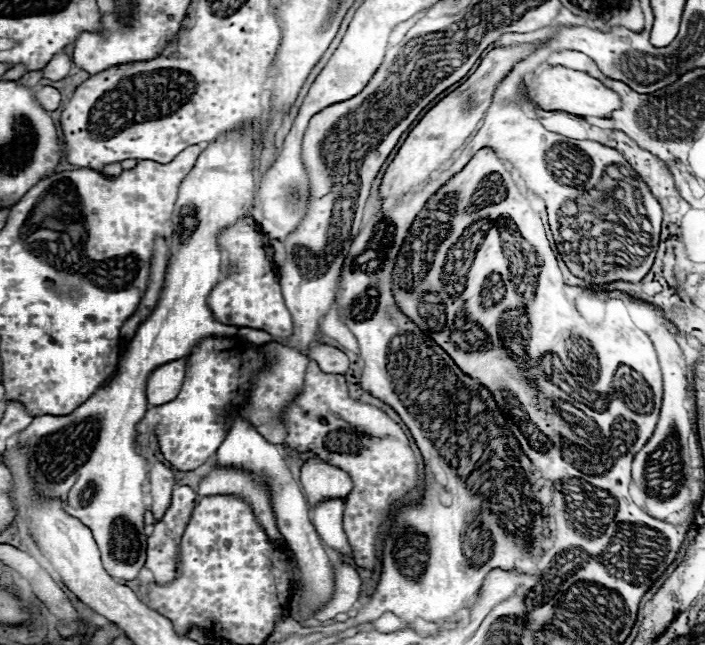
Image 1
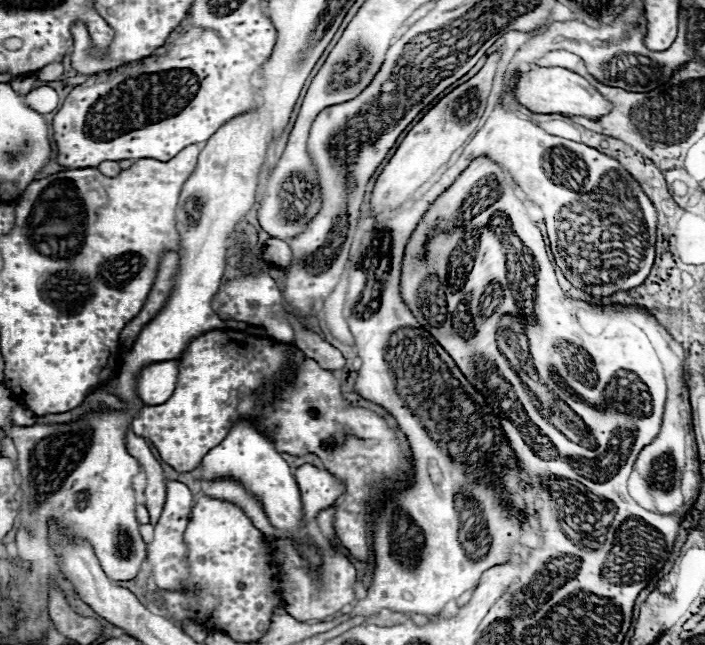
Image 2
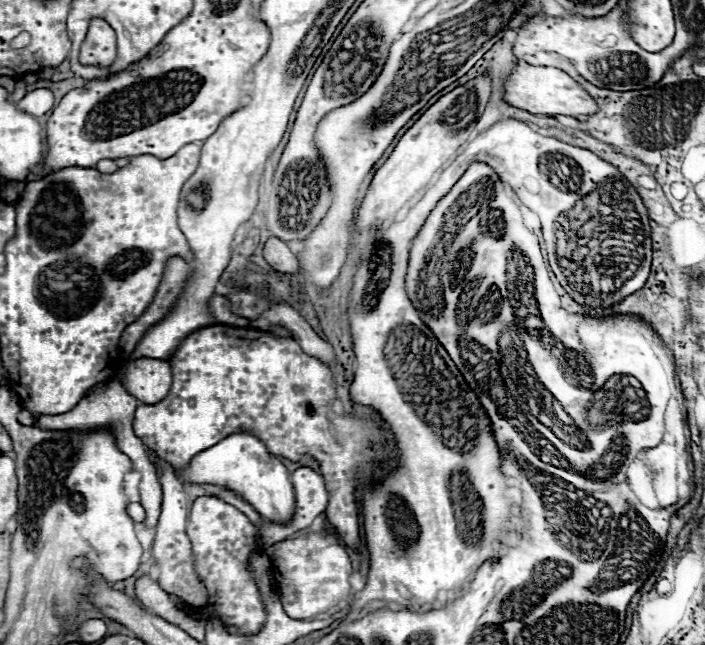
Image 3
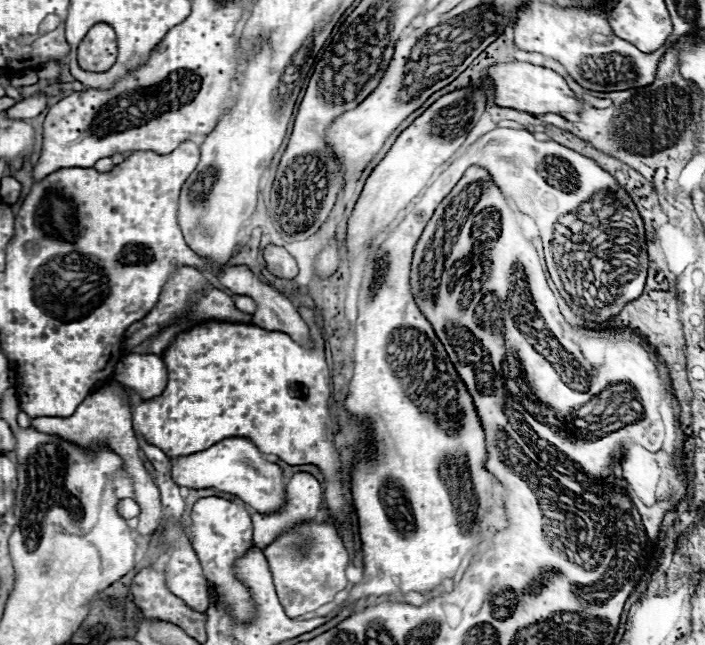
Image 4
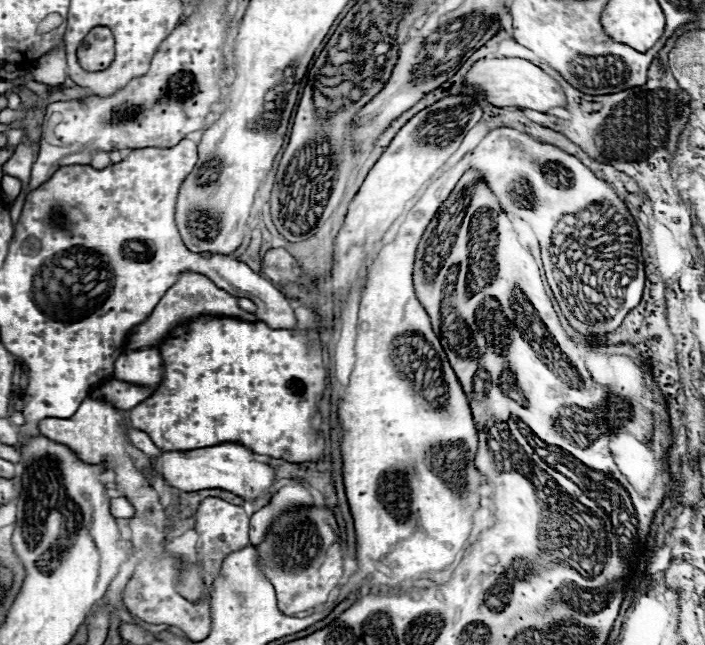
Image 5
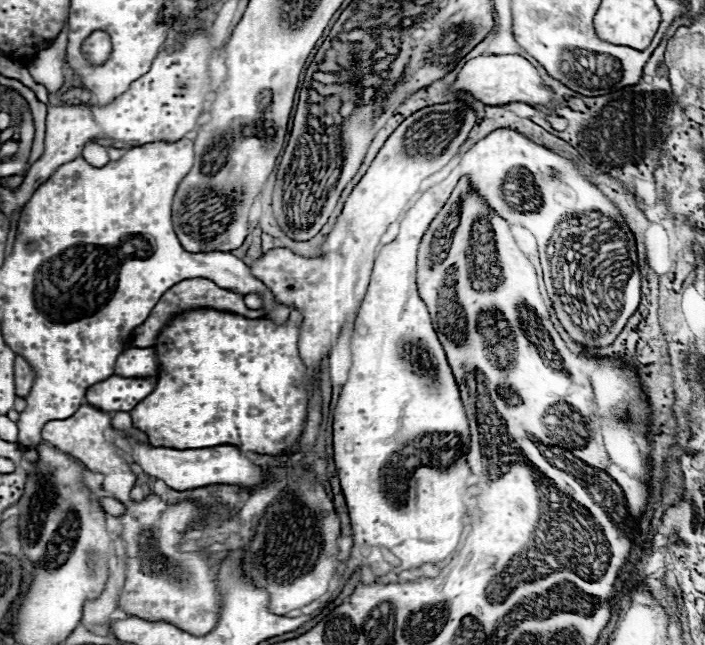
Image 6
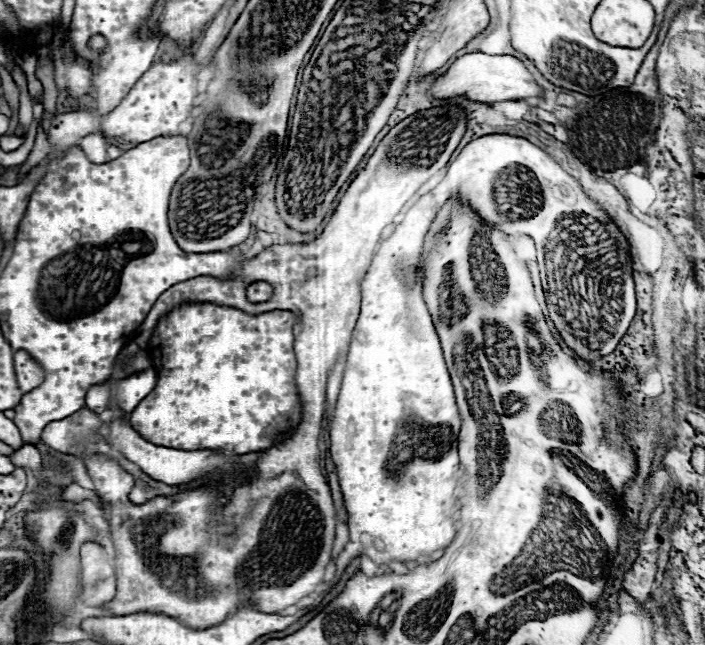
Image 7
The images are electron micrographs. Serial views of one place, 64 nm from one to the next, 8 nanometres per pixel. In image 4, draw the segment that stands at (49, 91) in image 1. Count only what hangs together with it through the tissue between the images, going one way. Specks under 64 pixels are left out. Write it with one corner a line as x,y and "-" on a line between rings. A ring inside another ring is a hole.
36,94
36,96
32,96
32,98
26,98
26,100
22,100
22,102
18,102
18,104
14,104
12,108
8,108
6,110
6,116
8,118
34,118
34,116
38,116
42,110
46,108
46,96
44,94

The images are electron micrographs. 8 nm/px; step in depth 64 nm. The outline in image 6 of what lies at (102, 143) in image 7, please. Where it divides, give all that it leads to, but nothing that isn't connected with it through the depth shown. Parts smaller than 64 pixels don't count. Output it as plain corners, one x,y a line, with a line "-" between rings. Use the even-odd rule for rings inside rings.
94,140
86,142
86,146
84,146
84,150
82,150
82,156
84,156
92,166
104,166
104,164
110,162
106,148
100,146
100,144
96,144

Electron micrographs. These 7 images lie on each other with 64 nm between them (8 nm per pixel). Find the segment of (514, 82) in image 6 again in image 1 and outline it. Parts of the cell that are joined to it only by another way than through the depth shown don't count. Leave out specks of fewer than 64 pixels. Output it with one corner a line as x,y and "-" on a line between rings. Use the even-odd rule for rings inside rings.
552,66
540,72
540,76
536,76
528,86
526,86
526,98
540,110
552,112
568,112
574,116
596,116
596,118
606,118
610,112
620,108
620,98
616,92
610,92
608,88
602,86
600,80
590,78
584,72
578,70
570,70
564,66

